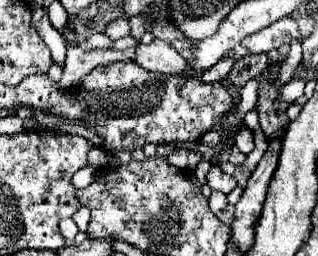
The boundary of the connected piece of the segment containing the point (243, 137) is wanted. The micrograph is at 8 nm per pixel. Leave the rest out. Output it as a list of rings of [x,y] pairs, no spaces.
[[[249,129],[237,131],[235,145],[237,145],[237,147],[249,147],[249,153],[251,153],[251,151],[253,151],[253,133],[251,133]]]

